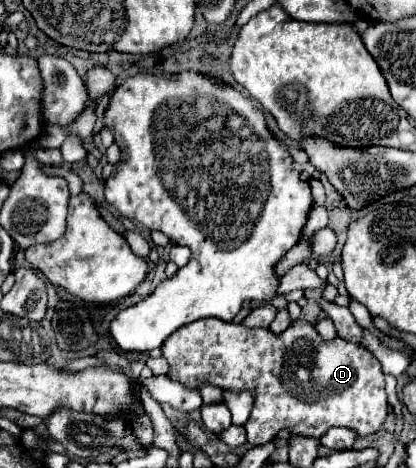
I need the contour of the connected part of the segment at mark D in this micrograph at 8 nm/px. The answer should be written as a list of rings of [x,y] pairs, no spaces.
[[[201,318],[197,322],[191,322],[189,326],[183,326],[181,330],[173,332],[165,344],[161,346],[163,350],[163,356],[167,358],[169,366],[171,366],[171,372],[169,372],[169,378],[171,380],[177,380],[177,382],[183,382],[185,386],[191,386],[191,388],[199,388],[201,382],[207,382],[207,384],[215,384],[223,390],[253,390],[255,392],[255,404],[253,404],[253,410],[251,410],[251,416],[249,420],[245,422],[245,430],[247,430],[247,440],[255,446],[261,446],[261,444],[267,444],[271,442],[279,430],[287,428],[289,432],[295,432],[295,434],[303,434],[303,436],[311,436],[311,438],[319,438],[321,434],[325,434],[329,428],[333,426],[343,426],[343,428],[351,428],[357,432],[357,436],[369,436],[373,432],[377,432],[381,428],[381,424],[385,422],[385,416],[387,416],[387,410],[389,410],[389,404],[387,404],[387,392],[385,392],[385,376],[381,372],[381,364],[379,360],[369,352],[365,350],[363,346],[359,344],[353,344],[353,342],[347,342],[343,338],[333,338],[331,342],[325,342],[317,330],[313,328],[313,324],[309,322],[301,322],[297,320],[295,324],[291,324],[283,334],[275,336],[273,332],[265,330],[265,328],[245,328],[241,324],[233,324],[233,322],[221,322],[219,318]]]

